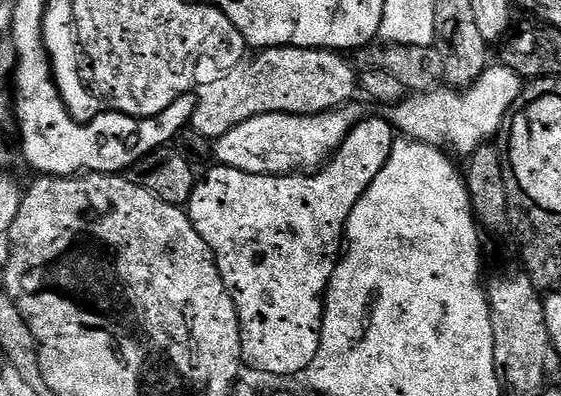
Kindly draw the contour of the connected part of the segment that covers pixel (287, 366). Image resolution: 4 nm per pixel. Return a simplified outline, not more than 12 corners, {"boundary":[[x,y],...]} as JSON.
{"boundary":[[364,117],[315,173],[212,165],[186,210],[240,358],[307,372],[354,205],[392,152]]}

